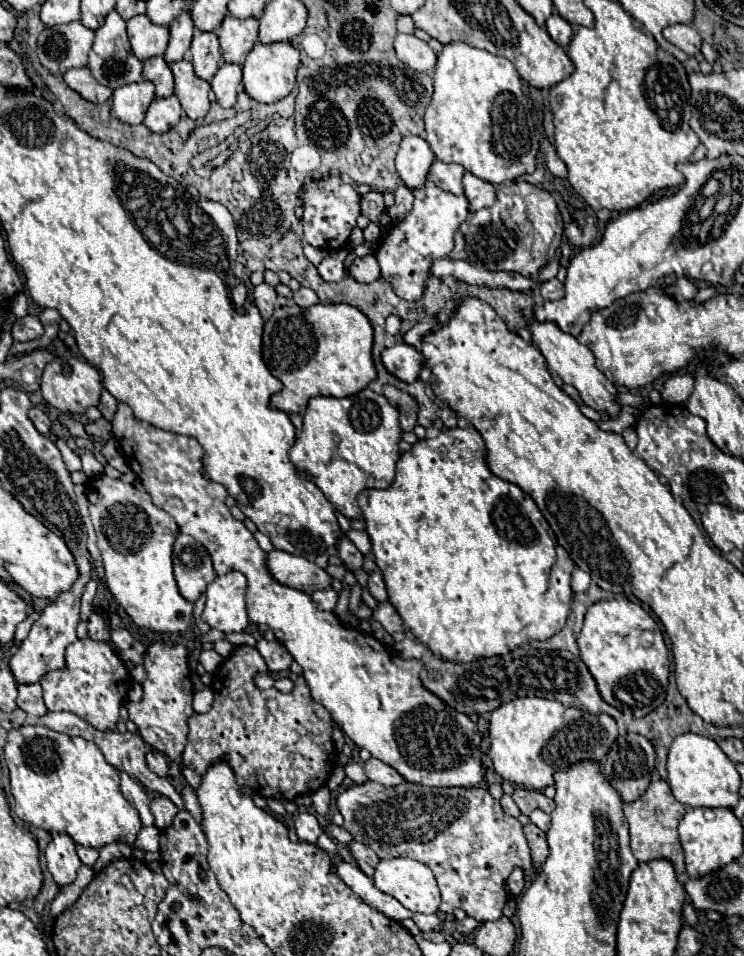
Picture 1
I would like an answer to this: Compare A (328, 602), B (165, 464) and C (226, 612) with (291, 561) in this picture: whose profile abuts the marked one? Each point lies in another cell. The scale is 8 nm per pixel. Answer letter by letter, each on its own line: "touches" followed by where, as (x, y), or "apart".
A: touches (320, 589)
B: touches (280, 582)
C: apart

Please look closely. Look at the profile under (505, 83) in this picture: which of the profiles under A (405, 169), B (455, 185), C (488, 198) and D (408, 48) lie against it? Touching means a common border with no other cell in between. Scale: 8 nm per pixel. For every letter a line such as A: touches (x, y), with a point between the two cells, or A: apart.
A: touches (430, 147)
B: touches (452, 162)
C: touches (481, 177)
D: touches (434, 65)

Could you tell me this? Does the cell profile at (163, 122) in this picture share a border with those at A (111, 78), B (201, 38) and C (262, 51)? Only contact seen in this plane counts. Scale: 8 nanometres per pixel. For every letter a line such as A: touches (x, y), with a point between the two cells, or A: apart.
A: apart
B: apart
C: apart

